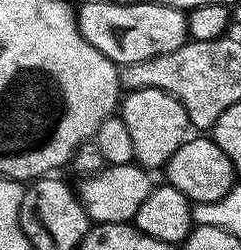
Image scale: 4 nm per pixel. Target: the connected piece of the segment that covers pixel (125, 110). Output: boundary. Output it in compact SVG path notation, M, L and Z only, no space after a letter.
M132 92L120 101L119 111L125 134L123 156L129 164L150 174L156 174L172 165L175 154L187 135L185 115L176 102L164 92Z

